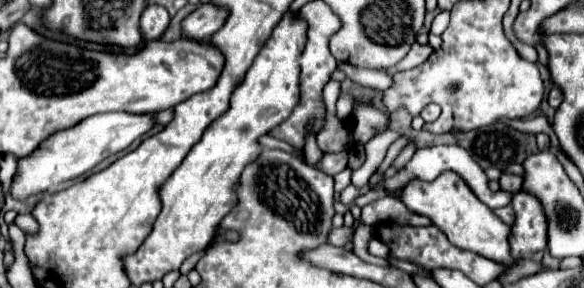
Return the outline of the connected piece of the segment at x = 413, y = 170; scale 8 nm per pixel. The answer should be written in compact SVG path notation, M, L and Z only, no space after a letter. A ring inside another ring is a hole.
M436 145L436 147L418 149L418 151L412 155L412 159L410 159L402 169L398 169L396 175L392 175L390 179L384 181L384 191L386 191L386 195L400 197L402 189L404 189L410 181L414 181L414 179L420 179L420 181L434 181L434 179L436 179L438 175L442 175L444 171L454 171L454 173L458 173L458 175L464 179L464 183L472 189L472 193L474 193L484 205L488 205L490 209L506 207L506 205L510 203L510 199L512 199L512 195L506 193L506 191L498 191L498 193L490 191L486 173L476 165L476 161L474 161L474 159L468 155L468 151L462 149L460 145Z

